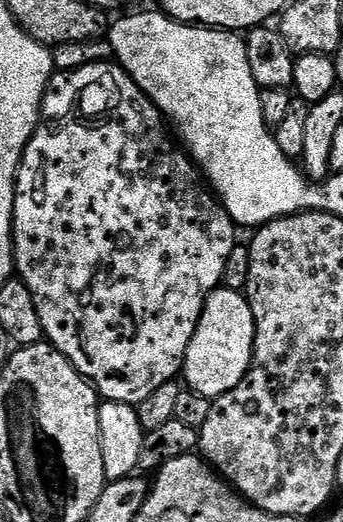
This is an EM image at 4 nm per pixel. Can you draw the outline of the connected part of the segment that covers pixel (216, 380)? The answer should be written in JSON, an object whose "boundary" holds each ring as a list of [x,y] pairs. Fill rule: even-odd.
{"boundary":[[[216,288],[207,295],[199,323],[193,332],[193,340],[189,340],[187,345],[187,354],[183,358],[182,377],[187,377],[186,385],[190,389],[196,390],[201,396],[212,400],[220,398],[225,392],[229,392],[233,388],[237,388],[237,384],[241,384],[241,380],[247,375],[247,369],[251,367],[254,347],[255,321],[246,297],[237,290]]]}

